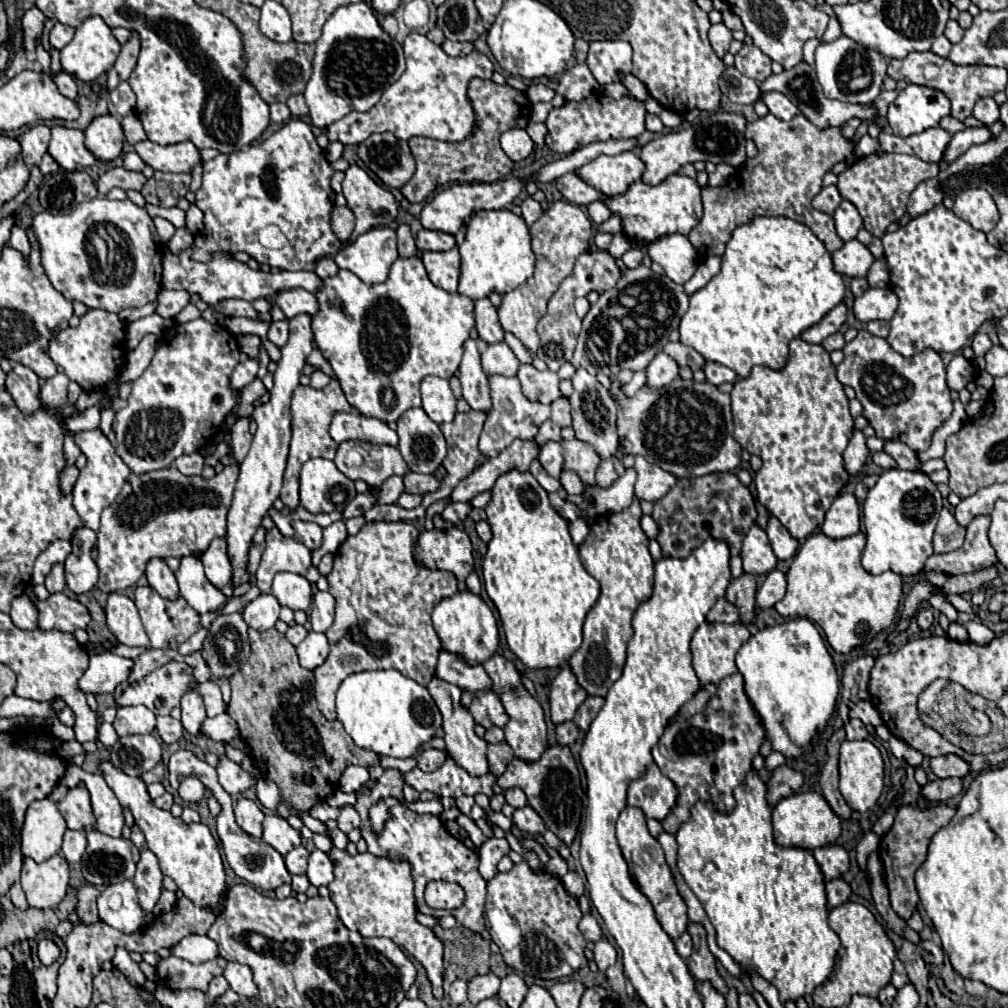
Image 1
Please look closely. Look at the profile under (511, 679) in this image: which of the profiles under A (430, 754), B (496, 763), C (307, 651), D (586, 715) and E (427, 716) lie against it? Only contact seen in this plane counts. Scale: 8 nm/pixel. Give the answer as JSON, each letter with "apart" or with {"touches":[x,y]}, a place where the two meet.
{"A":"apart","B":{"touches":[510,747]},"C":"apart","D":"apart","E":"apart"}

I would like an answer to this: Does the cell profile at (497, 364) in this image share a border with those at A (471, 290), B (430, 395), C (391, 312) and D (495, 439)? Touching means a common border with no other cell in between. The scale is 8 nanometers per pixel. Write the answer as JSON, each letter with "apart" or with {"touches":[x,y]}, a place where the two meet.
{"A":"apart","B":"apart","C":"apart","D":{"touches":[502,375]}}

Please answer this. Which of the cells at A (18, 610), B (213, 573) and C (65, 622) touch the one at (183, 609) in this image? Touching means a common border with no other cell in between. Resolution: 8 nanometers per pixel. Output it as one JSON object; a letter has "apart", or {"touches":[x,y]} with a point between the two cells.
{"A":"apart","B":"apart","C":"apart"}

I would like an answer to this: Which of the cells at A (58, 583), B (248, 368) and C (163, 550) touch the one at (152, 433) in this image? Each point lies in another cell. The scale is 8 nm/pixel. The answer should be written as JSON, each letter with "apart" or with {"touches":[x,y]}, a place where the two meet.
{"A":"apart","B":{"touches":[229,380]},"C":{"touches":[152,470]}}

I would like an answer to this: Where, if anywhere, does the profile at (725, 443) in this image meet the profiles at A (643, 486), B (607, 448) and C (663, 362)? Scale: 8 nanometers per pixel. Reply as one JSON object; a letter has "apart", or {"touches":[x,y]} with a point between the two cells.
{"A":{"touches":[657,465]},"B":{"touches":[616,414]},"C":{"touches":[661,387]}}

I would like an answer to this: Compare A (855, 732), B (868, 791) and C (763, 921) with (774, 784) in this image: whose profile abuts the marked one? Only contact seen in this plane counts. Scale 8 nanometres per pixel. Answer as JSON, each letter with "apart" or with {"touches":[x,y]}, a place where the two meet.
{"A":"apart","B":"apart","C":{"touches":[766,796]}}

